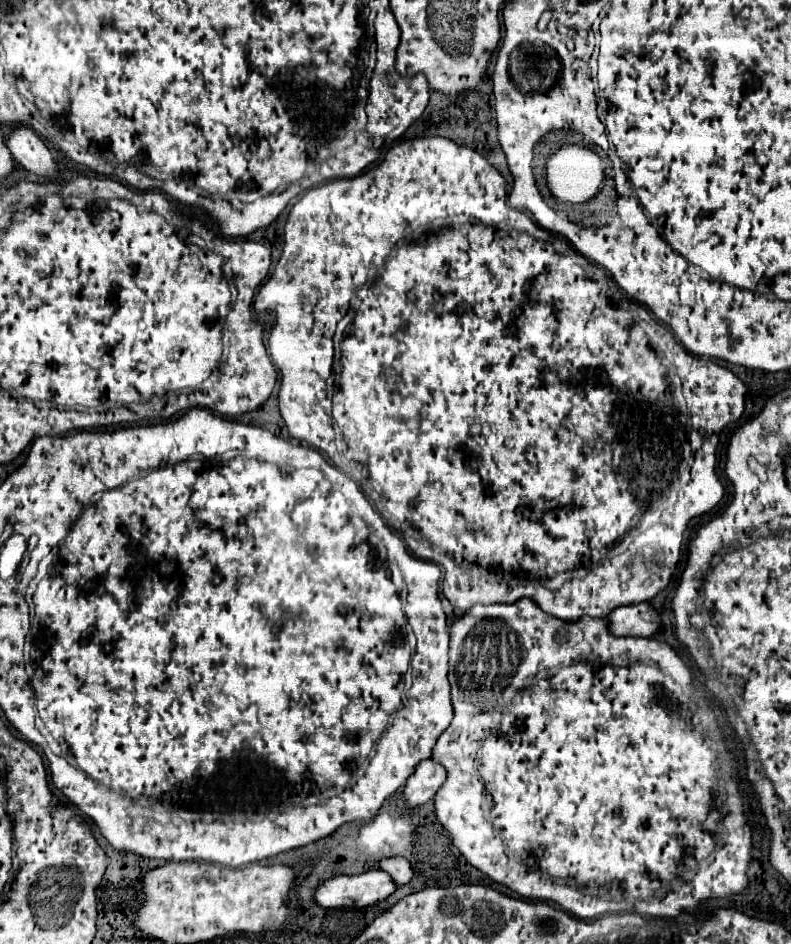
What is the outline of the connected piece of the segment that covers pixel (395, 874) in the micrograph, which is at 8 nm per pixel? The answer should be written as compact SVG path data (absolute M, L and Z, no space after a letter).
M395 856L393 858L383 858L383 860L379 860L379 868L383 872L387 872L395 880L397 886L407 884L413 876L413 870L411 870L411 866L405 858L395 858Z

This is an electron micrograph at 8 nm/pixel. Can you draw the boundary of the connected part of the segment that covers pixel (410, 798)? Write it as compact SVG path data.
M429 758L419 762L415 768L415 774L407 780L407 784L403 788L403 800L405 800L407 810L413 810L413 808L425 804L427 800L431 800L435 796L435 792L441 788L445 776L447 776L447 772L443 772L441 764L435 764Z

